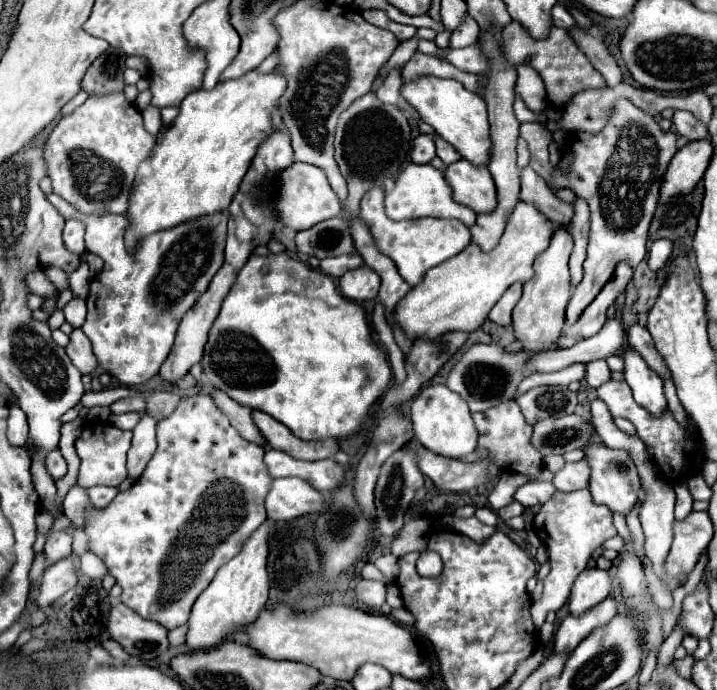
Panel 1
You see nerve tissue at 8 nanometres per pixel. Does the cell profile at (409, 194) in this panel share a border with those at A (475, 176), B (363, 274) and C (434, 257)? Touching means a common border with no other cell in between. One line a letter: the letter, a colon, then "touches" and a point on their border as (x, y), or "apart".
A: touches (453, 196)
B: apart
C: touches (420, 217)

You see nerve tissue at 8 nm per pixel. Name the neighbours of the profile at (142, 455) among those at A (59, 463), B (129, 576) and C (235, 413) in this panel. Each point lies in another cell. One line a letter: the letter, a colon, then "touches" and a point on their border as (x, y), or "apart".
A: apart
B: touches (153, 452)
C: apart

